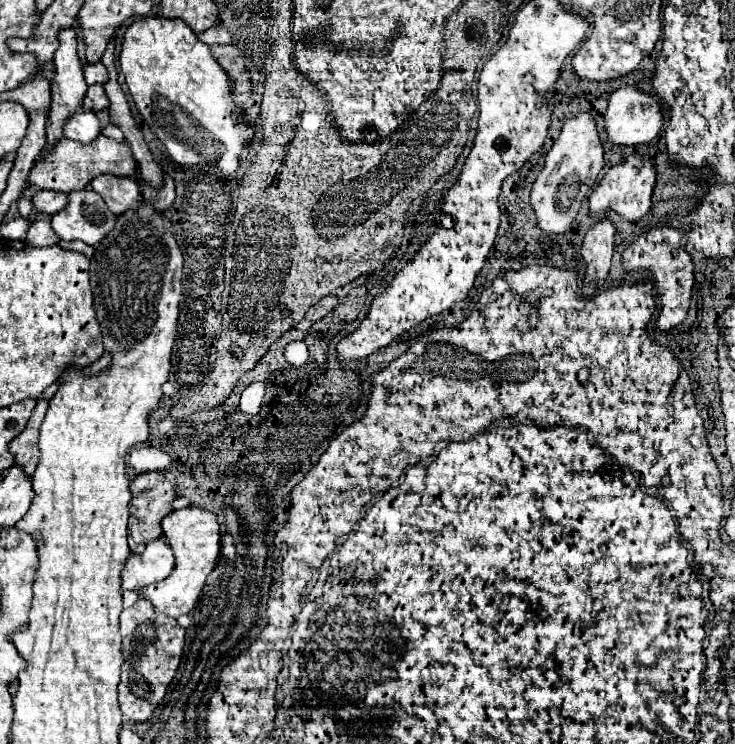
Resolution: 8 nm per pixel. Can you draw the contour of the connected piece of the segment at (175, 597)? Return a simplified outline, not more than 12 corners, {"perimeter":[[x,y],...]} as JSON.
{"perimeter":[[171,511],[161,521],[171,575],[139,599],[173,619],[191,611],[219,557],[217,517]]}

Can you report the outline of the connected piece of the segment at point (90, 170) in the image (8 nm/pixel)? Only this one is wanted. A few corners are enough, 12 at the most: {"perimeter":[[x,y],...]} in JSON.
{"perimeter":[[57,143],[29,185],[71,193],[101,173],[131,177],[127,143]]}

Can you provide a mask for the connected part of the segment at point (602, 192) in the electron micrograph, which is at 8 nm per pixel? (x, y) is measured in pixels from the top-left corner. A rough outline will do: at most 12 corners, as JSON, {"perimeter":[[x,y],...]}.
{"perimeter":[[627,157],[589,197],[589,213],[639,221],[651,207],[655,169]]}

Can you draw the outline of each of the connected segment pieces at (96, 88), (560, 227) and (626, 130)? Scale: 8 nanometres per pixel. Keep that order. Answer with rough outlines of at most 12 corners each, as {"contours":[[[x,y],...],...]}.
{"contours":[[[91,85],[83,109],[99,111],[109,107],[103,85]],[[593,117],[567,119],[531,189],[539,229],[567,233],[601,169]],[[631,87],[611,93],[607,141],[649,143],[663,127],[659,103]]]}

